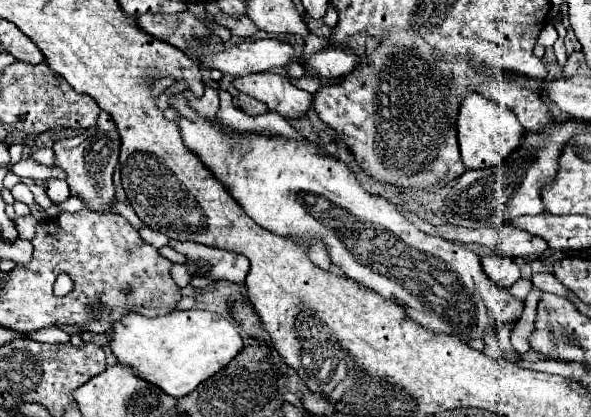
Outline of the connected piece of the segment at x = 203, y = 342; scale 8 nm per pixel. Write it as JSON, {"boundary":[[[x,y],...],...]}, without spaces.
{"boundary":[[[191,309],[171,311],[169,315],[155,319],[129,313],[121,317],[119,323],[113,323],[109,347],[117,357],[117,363],[131,367],[137,377],[145,377],[171,397],[183,397],[221,371],[243,349],[243,341],[225,317]]]}

